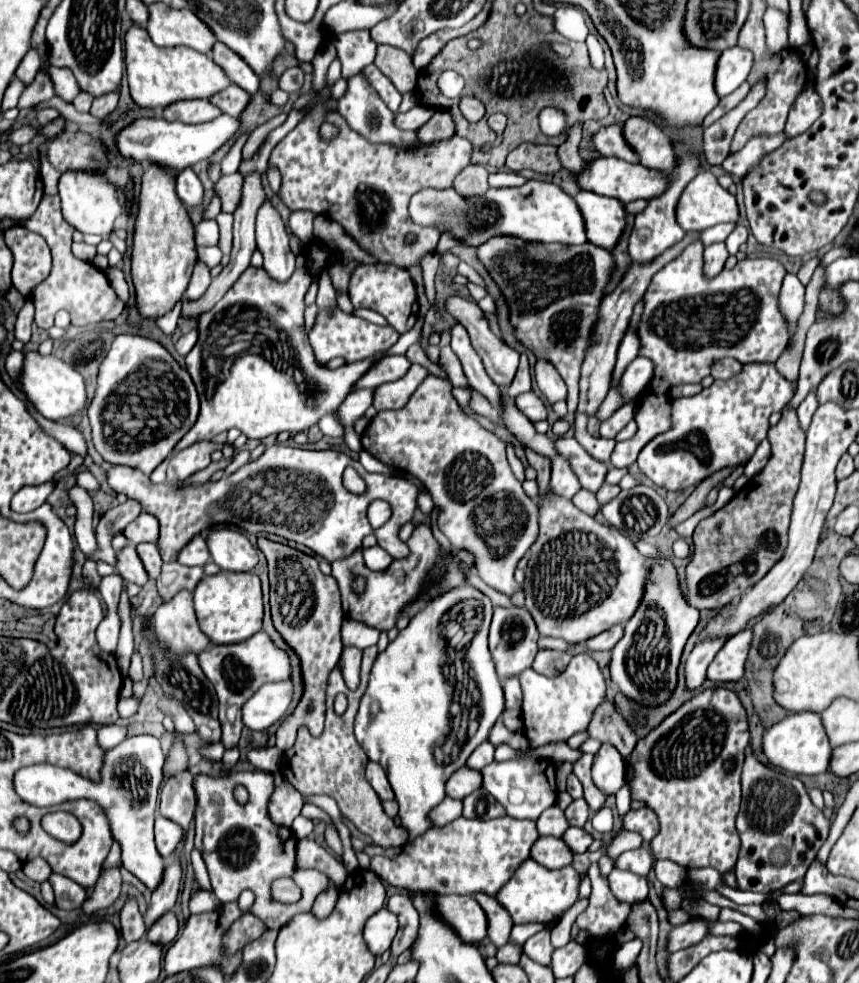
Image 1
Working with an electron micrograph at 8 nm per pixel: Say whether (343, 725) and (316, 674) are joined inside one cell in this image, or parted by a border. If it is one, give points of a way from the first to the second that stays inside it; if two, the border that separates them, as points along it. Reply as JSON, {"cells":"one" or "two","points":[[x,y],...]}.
{"cells":"two","points":[[300,728],[305,725],[313,730],[314,735],[320,736],[322,734],[326,718],[326,687],[328,677],[333,668],[338,665]]}

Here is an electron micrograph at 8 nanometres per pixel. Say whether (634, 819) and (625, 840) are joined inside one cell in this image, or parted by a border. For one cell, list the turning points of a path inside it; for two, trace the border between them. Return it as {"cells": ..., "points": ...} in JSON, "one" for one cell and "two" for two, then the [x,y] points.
{"cells":"two","points":[[623,828],[627,829],[628,831],[640,834],[640,837],[644,840],[644,844]]}

